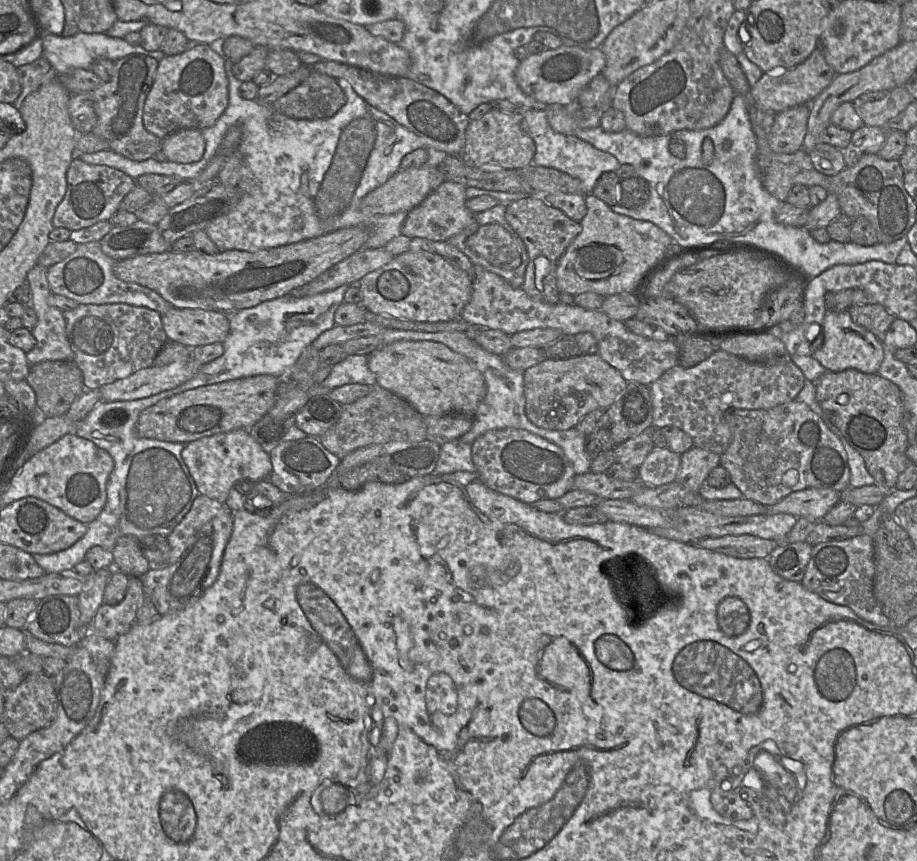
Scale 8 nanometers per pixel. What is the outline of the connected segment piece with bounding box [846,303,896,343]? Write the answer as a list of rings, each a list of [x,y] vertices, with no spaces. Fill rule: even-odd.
[[[880,304],[851,305],[847,310],[854,323],[873,333],[883,343],[896,317]]]

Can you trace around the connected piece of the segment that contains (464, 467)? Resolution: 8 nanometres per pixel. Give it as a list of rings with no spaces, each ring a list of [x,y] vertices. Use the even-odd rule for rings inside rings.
[[[459,439],[442,444],[438,462],[431,474],[443,475],[457,471],[476,472],[471,452],[472,444],[461,442]]]

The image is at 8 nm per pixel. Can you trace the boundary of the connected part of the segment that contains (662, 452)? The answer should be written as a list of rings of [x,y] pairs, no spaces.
[[[653,448],[638,468],[638,480],[643,486],[655,488],[675,482],[681,455],[669,448]]]

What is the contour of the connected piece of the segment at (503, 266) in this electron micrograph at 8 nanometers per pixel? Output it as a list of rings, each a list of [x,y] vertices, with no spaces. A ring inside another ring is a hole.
[[[498,203],[475,214],[475,221],[462,232],[450,237],[447,242],[468,256],[474,265],[481,265],[501,276],[512,287],[521,288],[525,279],[528,253],[525,244],[505,218],[507,205]]]

